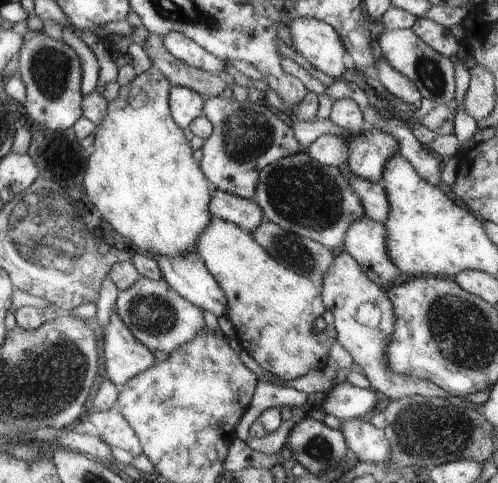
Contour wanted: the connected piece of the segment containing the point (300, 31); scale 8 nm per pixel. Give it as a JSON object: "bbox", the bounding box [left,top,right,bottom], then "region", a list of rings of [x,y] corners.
{"bbox":[287,18,347,80],"region":[[[287,18],[295,52],[299,52],[324,74],[335,80],[342,79],[347,70],[344,64],[346,49],[338,33],[325,22],[315,18]]]}

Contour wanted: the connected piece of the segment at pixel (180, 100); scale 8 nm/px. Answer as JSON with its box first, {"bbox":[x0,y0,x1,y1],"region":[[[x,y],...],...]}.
{"bbox":[169,86,205,129],"region":[[[171,86],[169,107],[174,122],[185,129],[196,118],[203,114],[205,98],[188,87]]]}

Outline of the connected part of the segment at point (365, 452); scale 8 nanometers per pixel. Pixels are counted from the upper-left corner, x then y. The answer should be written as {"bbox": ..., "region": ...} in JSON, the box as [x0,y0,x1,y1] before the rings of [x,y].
{"bbox":[339,417,391,463],"region":[[[354,417],[341,421],[339,429],[346,439],[347,447],[358,462],[388,463],[391,459],[391,444],[384,436],[385,430],[370,421]]]}

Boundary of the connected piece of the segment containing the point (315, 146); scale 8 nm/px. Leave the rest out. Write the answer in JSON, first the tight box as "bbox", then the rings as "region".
{"bbox":[304,135,349,168],"region":[[[338,135],[319,136],[309,147],[304,149],[312,160],[325,167],[339,168],[347,162],[349,147],[347,140]]]}

